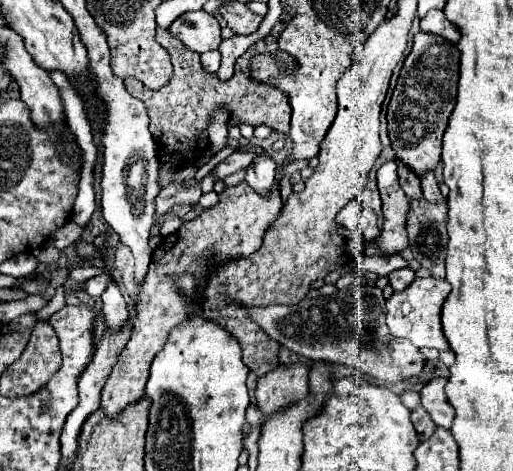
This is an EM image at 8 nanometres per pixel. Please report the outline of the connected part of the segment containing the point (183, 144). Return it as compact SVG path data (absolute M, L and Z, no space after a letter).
M157 27L155 39L171 55L171 63L175 67L171 83L167 83L161 91L145 91L145 87L141 87L141 83L137 79L129 77L129 79L125 79L125 87L129 89L129 93L133 97L141 99L145 103L147 111L149 111L149 119L151 119L149 129L151 129L151 135L153 135L155 143L159 145L157 147L157 153L159 153L159 177L167 175L167 173L175 173L179 167L193 165L197 159L201 159L205 155L205 151L211 145L207 129L209 129L211 117L213 117L213 113L217 109L227 109L227 113L229 113L227 127L235 127L235 125L241 125L241 123L249 123L249 125L257 127L261 123L267 123L275 131L289 133L292 110L287 95L283 91L277 91L275 87L261 85L261 83L249 79L249 61L255 55L273 53L273 55L285 57L279 51L277 39L273 35L267 35L265 39L259 39L255 45L251 45L237 59L235 75L229 81L221 81L221 79L217 79L217 75L207 73L201 67L199 55L189 51L175 37L171 37L167 29Z

